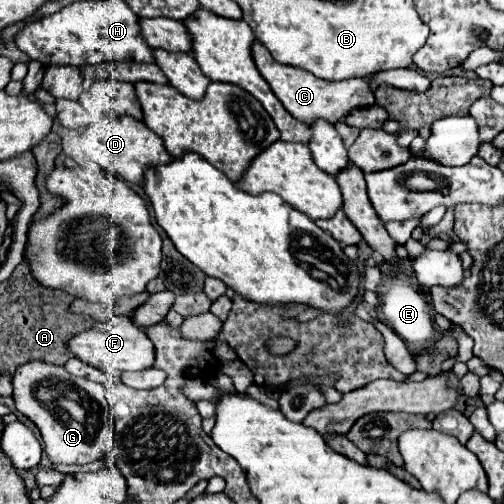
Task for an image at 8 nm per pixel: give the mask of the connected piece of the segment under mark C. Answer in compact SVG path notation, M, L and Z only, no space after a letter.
M254 42L252 52L254 52L254 62L256 62L260 74L270 84L274 94L280 98L284 108L296 120L304 122L306 126L312 126L318 118L322 118L322 120L326 120L330 124L344 122L344 118L352 110L368 108L368 106L376 104L370 82L364 80L364 78L352 78L352 80L342 80L342 82L326 82L326 80L320 80L320 78L312 76L310 72L302 72L300 68L286 68L284 64L276 64L276 60L272 60L270 52L258 42Z

